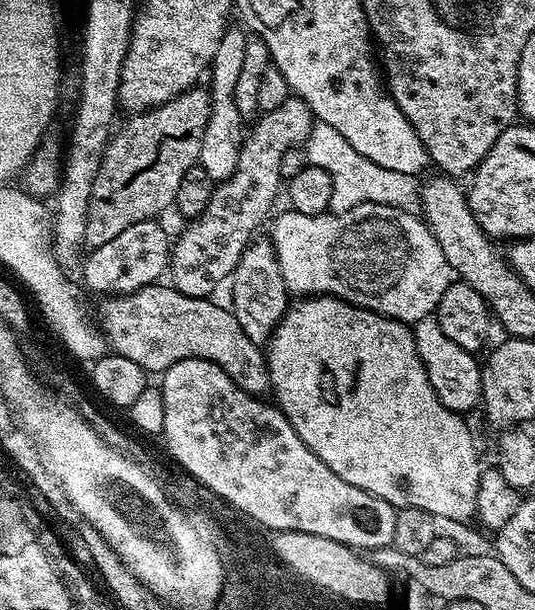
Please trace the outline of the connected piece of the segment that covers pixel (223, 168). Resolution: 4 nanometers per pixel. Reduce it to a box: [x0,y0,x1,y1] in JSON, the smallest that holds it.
[198,25,248,181]

